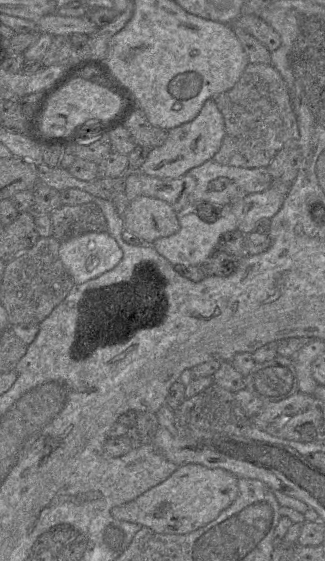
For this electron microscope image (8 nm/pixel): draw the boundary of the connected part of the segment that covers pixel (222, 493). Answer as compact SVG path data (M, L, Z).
M200 464L179 466L165 481L149 489L136 499L116 506L112 516L120 521L139 524L160 534L188 534L215 520L238 496L238 478L224 469L210 469Z

